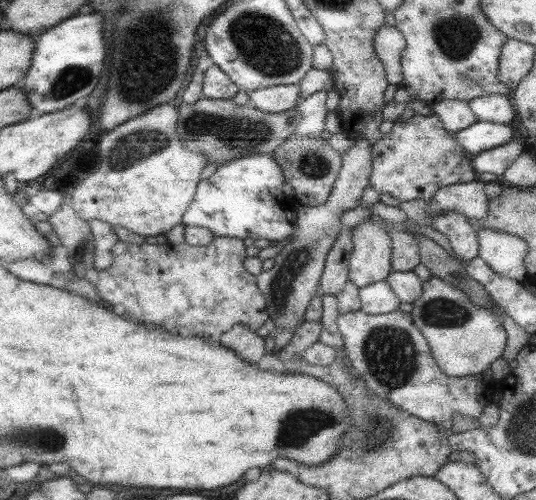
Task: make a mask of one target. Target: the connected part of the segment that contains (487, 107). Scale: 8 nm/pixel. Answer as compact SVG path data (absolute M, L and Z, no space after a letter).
M487 94L468 102L478 121L509 124L515 119L510 95Z

